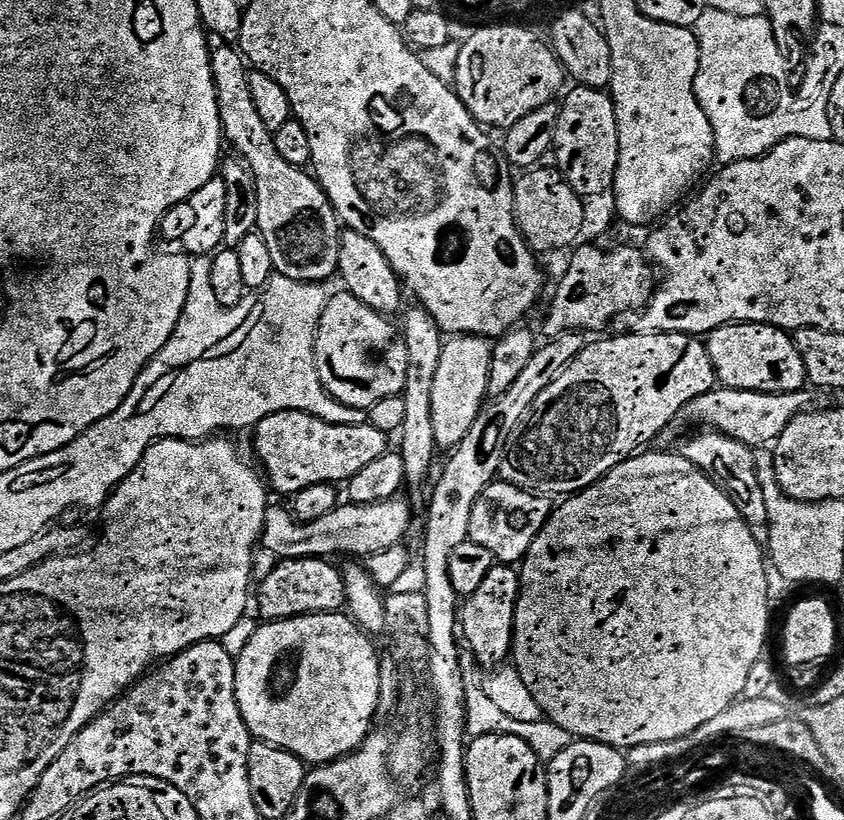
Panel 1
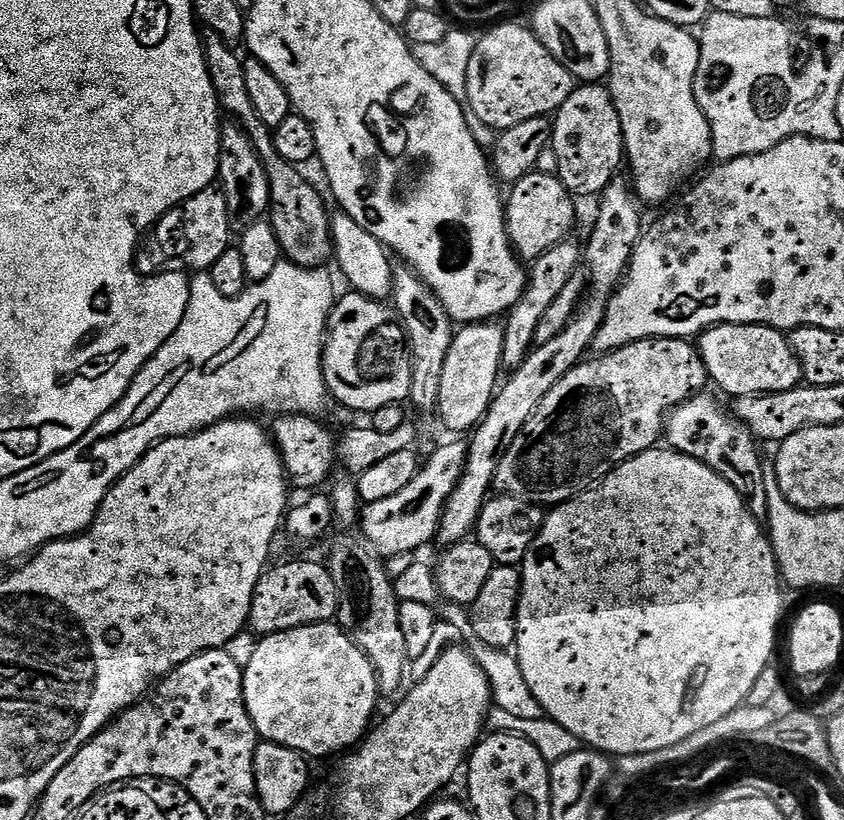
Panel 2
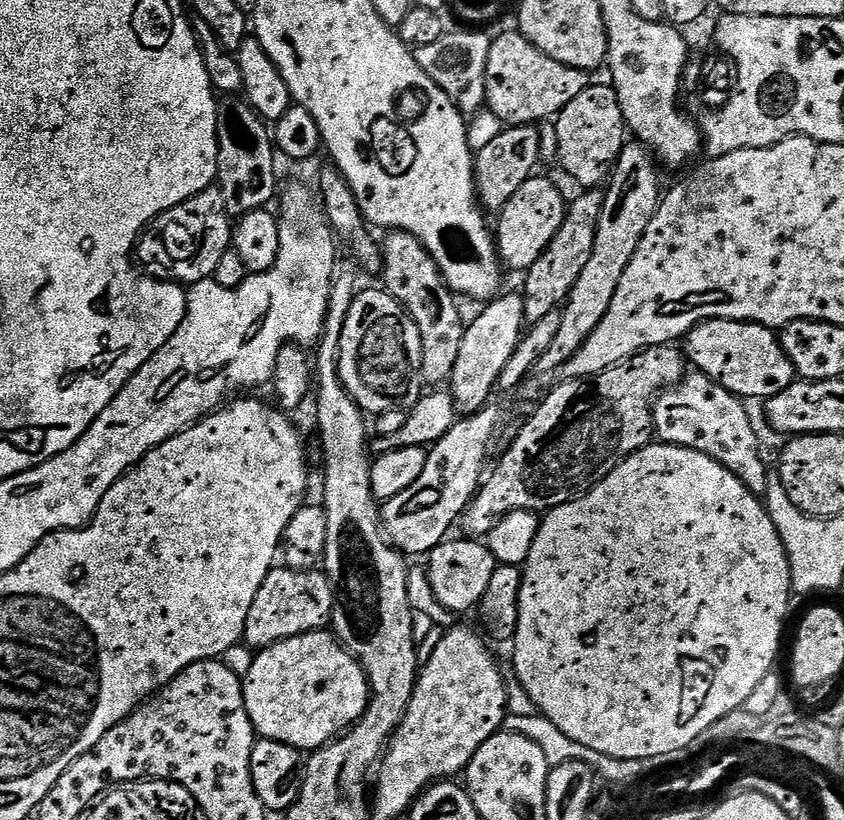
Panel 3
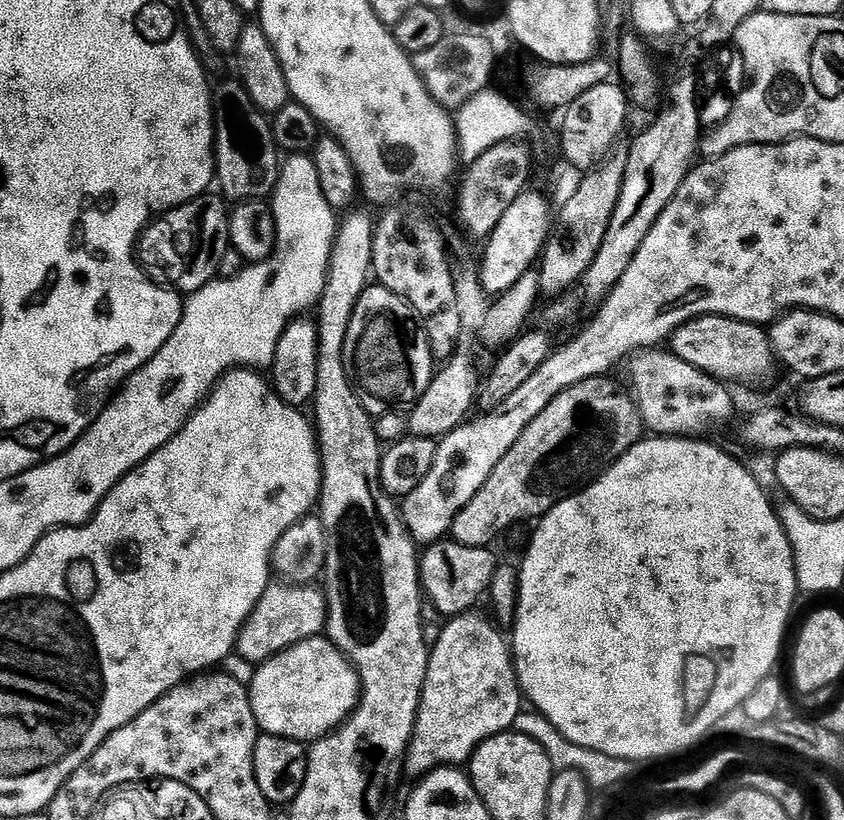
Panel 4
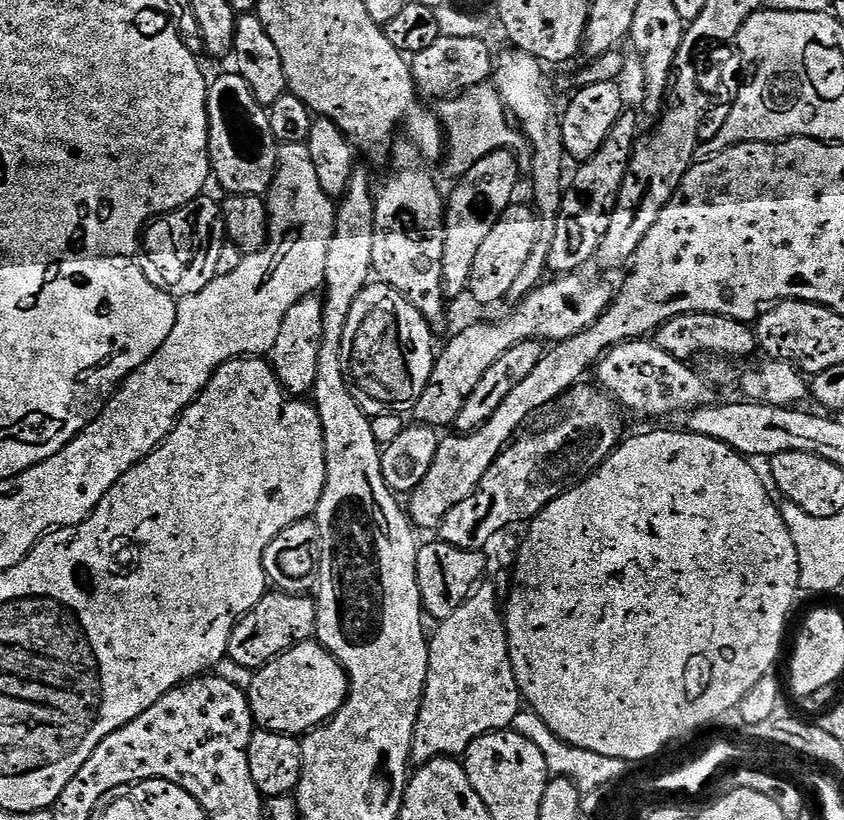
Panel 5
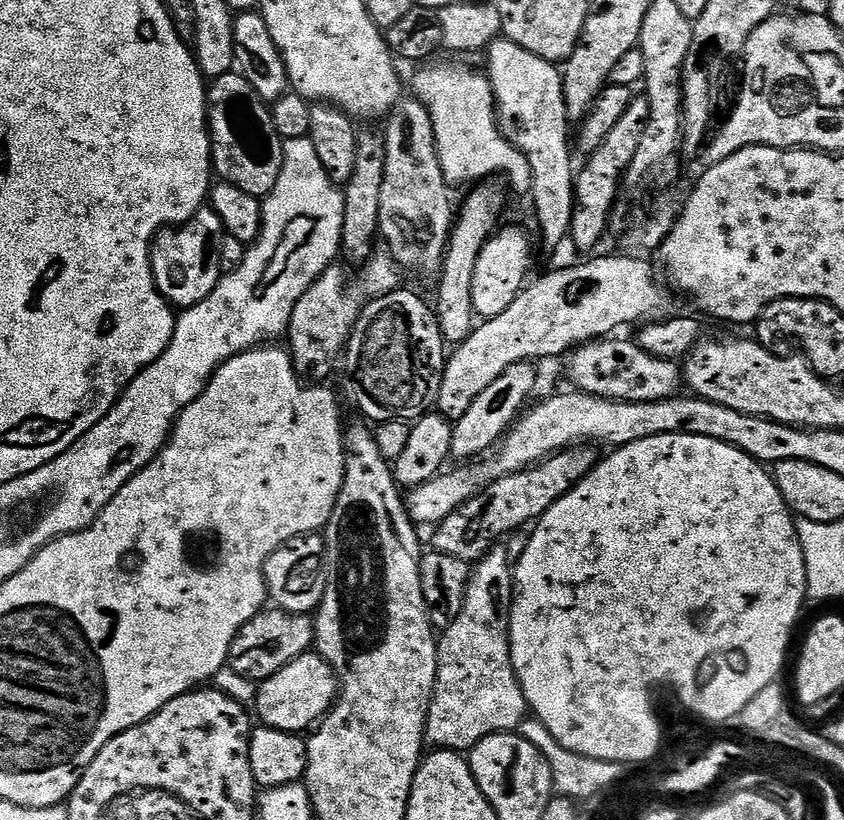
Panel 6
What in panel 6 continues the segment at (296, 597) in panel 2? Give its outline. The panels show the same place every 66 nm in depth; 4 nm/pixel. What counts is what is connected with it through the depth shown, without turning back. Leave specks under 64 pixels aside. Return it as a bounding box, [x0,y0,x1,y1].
[227,606,316,682]

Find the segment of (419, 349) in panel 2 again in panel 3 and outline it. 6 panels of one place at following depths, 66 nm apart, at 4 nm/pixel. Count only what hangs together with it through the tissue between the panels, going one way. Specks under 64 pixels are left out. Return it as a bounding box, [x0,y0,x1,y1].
[382,230,466,385]

